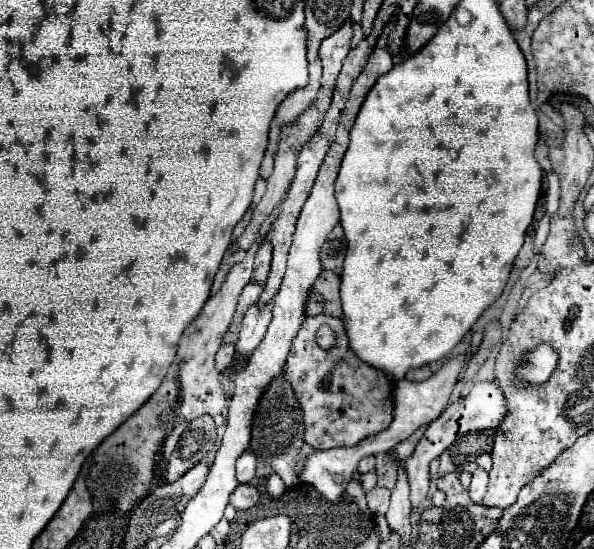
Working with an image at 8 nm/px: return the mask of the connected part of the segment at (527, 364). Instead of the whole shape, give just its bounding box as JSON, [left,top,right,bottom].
[516,344,558,386]

